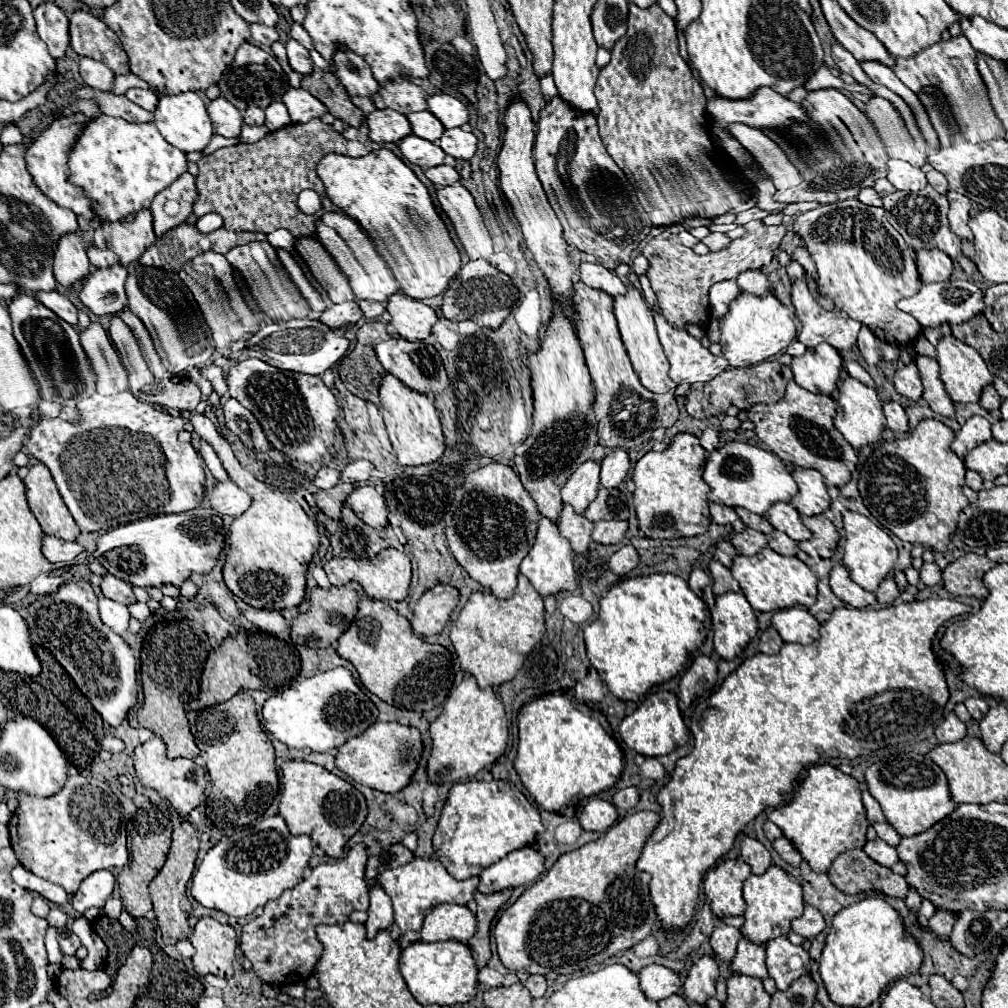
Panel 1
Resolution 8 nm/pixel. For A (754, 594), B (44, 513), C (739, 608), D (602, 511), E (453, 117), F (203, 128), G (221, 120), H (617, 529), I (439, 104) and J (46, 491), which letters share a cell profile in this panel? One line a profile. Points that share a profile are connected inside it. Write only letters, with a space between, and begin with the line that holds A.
A
B J
C
D
E I
F
G
H

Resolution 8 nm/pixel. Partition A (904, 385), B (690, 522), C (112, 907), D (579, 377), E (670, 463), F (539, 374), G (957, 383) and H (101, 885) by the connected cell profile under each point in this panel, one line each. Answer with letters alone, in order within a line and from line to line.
A
B E
C
D F
G
H

